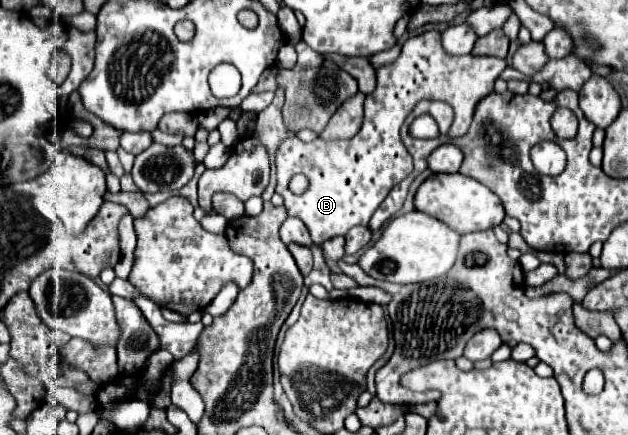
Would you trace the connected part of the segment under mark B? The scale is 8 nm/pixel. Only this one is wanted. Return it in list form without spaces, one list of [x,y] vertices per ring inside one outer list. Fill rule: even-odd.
[[[439,31],[409,37],[403,43],[401,55],[393,63],[377,69],[377,89],[365,99],[365,121],[353,139],[331,143],[315,139],[311,143],[303,143],[297,137],[287,137],[281,141],[275,153],[275,191],[285,199],[287,213],[299,217],[307,225],[315,243],[345,235],[355,225],[367,225],[391,187],[411,173],[411,155],[405,151],[399,133],[413,107],[421,99],[451,105],[455,121],[449,129],[449,137],[463,137],[473,123],[477,103],[493,91],[493,83],[505,65],[505,59],[495,57],[449,57],[441,47]],[[297,173],[303,173],[309,179],[309,187],[303,195],[295,195],[289,189],[289,181]]]

